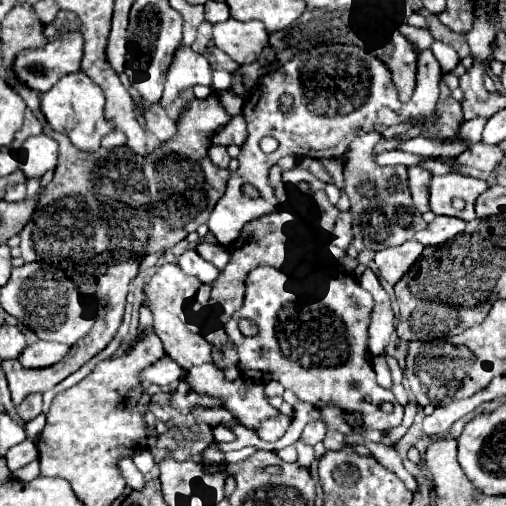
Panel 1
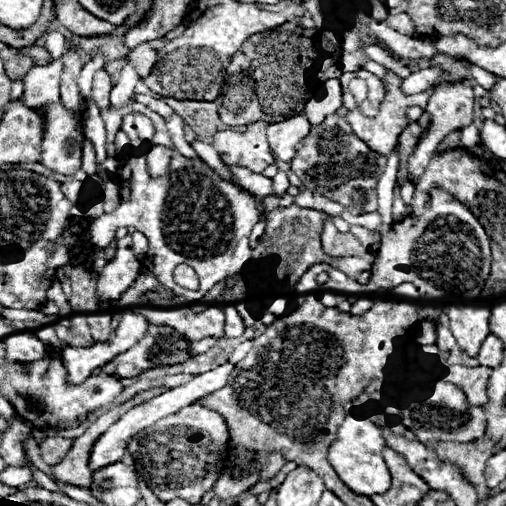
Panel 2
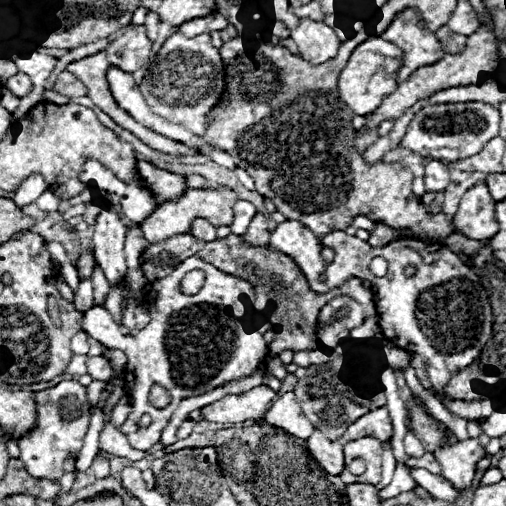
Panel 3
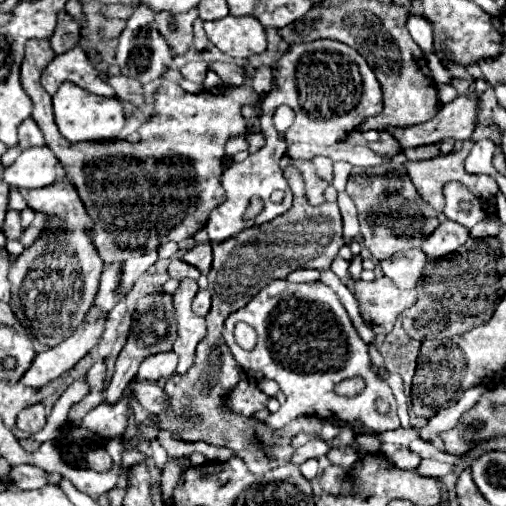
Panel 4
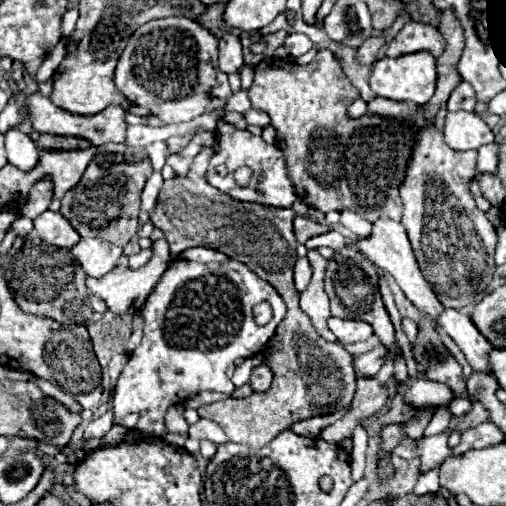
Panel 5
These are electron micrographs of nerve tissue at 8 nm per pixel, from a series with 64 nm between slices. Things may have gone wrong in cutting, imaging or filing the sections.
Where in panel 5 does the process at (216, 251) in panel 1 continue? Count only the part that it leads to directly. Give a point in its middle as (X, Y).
(304, 230)

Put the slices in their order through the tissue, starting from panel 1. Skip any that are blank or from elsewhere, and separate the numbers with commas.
1, 3, 2, 4, 5

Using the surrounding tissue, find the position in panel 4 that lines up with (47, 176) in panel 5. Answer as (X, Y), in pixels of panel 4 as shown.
(452, 189)

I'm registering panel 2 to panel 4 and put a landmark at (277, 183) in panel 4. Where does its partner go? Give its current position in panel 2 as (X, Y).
(339, 279)

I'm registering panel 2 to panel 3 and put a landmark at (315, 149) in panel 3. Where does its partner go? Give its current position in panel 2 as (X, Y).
(305, 383)

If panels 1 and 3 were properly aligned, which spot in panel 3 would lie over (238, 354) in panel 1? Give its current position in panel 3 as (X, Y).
(167, 277)

